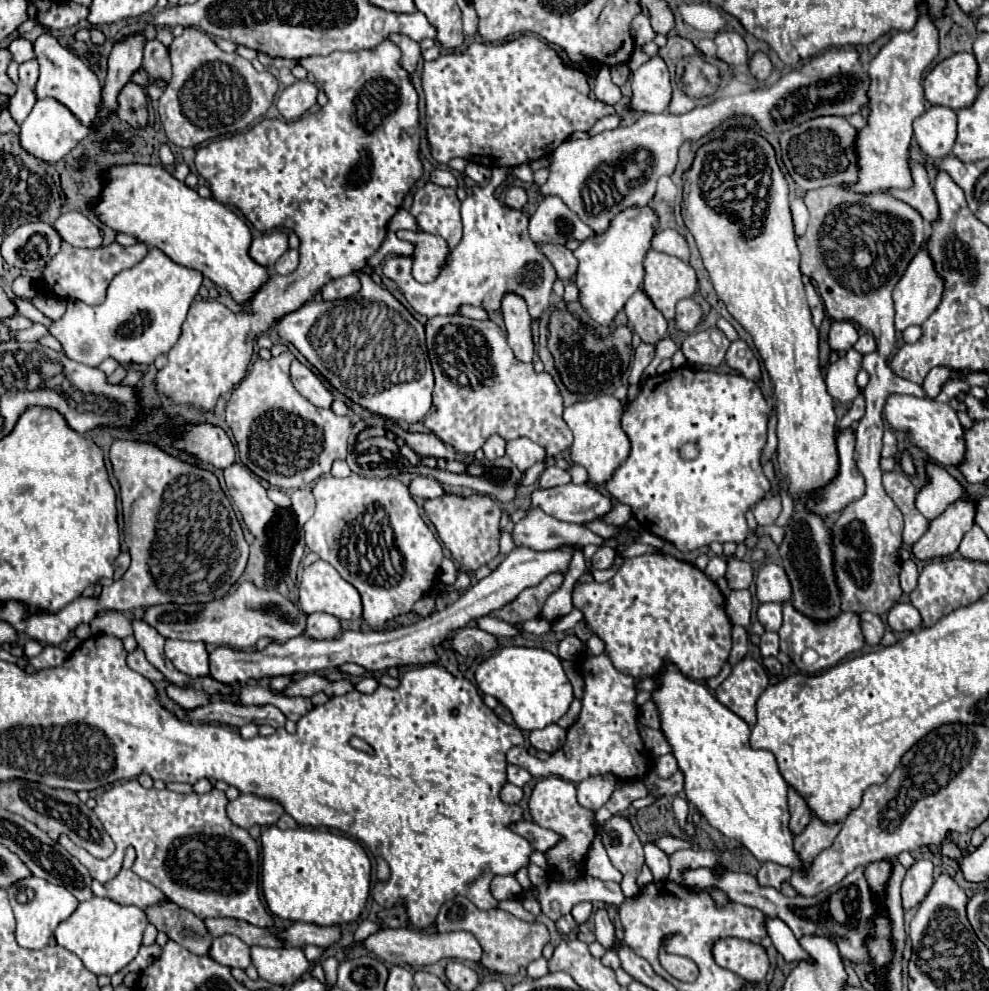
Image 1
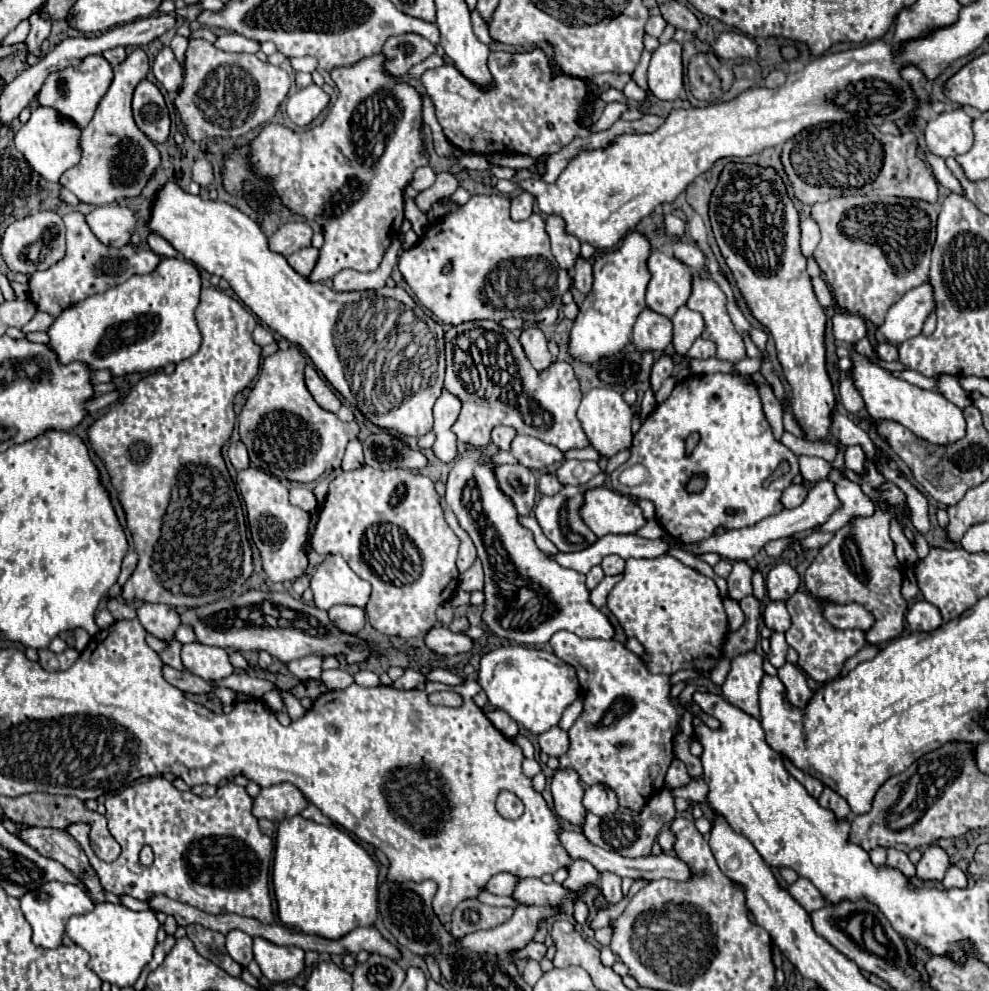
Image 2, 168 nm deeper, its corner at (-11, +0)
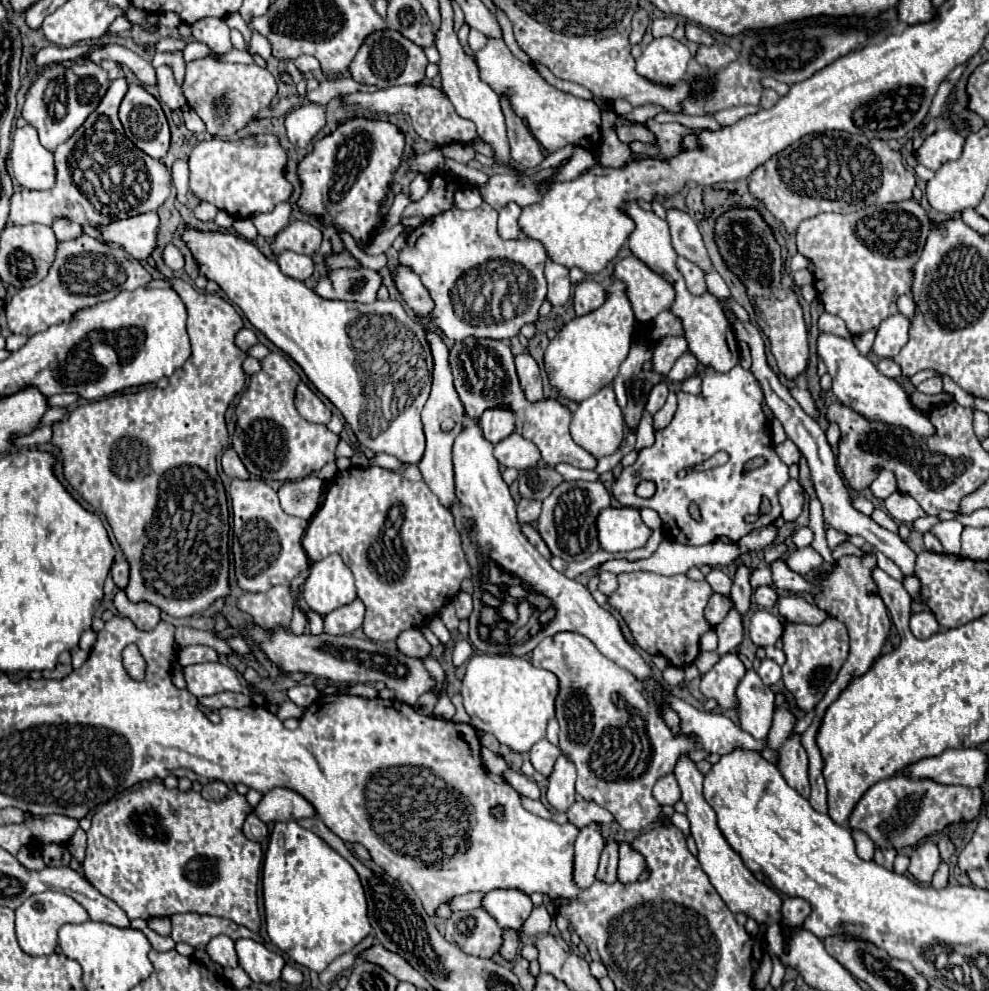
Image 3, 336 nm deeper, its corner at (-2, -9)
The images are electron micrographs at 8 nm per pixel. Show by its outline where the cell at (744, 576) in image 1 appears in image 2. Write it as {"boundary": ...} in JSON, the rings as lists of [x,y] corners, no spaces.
{"boundary":[[[734,562],[734,568],[726,578],[728,594],[732,600],[740,602],[744,596],[752,594],[752,574],[754,570],[746,562]]]}

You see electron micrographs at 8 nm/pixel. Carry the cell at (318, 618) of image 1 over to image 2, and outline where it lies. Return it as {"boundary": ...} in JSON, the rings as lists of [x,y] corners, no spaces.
{"boundary":[[[334,606],[328,610],[330,620],[338,626],[338,630],[346,630],[346,634],[356,634],[364,628],[364,610],[356,606]]]}

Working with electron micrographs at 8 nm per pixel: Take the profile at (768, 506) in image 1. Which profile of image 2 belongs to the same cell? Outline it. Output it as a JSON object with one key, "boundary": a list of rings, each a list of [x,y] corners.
{"boundary":[[[792,484],[792,486],[788,486],[786,490],[784,490],[784,494],[782,494],[782,506],[784,508],[796,508],[796,506],[800,506],[802,502],[804,502],[804,498],[806,498],[806,494],[808,494],[808,488],[806,486],[796,486],[796,484]]]}

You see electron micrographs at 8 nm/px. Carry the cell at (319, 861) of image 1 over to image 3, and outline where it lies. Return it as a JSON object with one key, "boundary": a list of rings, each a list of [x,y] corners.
{"boundary":[[[297,821],[275,823],[269,847],[263,861],[263,903],[265,903],[265,925],[271,943],[285,951],[295,965],[307,967],[309,971],[325,971],[331,961],[341,957],[359,945],[369,933],[371,925],[367,919],[367,901],[357,871],[333,851],[321,837],[303,829]]]}

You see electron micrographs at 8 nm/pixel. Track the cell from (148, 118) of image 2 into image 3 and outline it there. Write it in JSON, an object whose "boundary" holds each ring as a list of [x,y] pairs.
{"boundary":[[[129,85],[119,107],[119,119],[125,135],[135,147],[153,159],[163,159],[167,155],[171,141],[167,117],[159,101],[141,85]]]}

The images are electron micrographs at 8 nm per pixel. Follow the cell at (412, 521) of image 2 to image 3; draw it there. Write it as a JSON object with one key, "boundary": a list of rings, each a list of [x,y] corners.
{"boundary":[[[351,467],[339,471],[301,543],[311,561],[321,561],[331,553],[343,557],[355,577],[357,595],[367,607],[363,631],[373,641],[395,641],[405,629],[421,629],[459,593],[461,581],[471,577],[471,567],[465,559],[461,535],[455,529],[451,511],[439,503],[425,481],[413,483],[381,467]]]}

